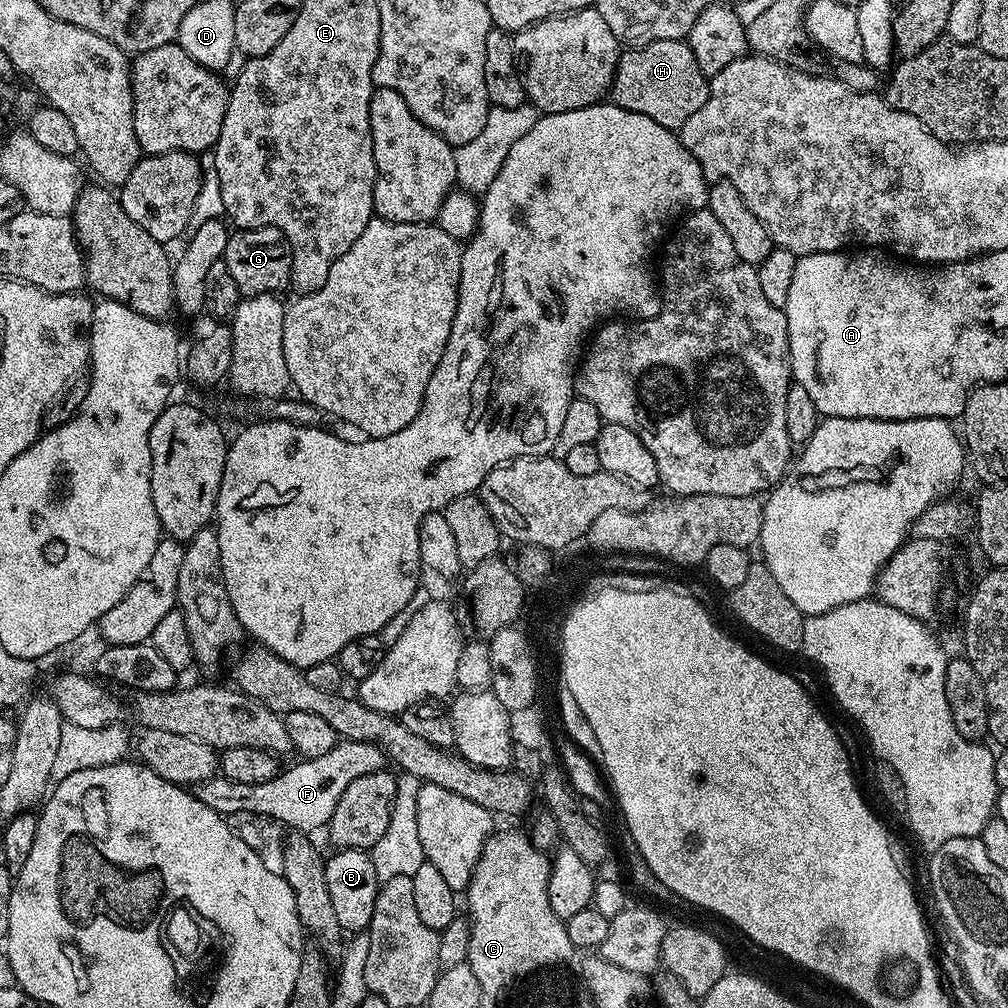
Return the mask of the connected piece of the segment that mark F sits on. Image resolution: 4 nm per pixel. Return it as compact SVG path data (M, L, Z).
M341 739L326 754L318 758L300 758L297 764L285 767L270 782L230 782L219 774L206 782L195 785L194 791L198 802L206 802L210 810L222 817L230 814L258 814L269 821L277 820L280 824L292 828L296 834L313 834L323 829L334 814L334 806L338 806L338 798L342 798L342 790L354 782L354 778L362 778L362 774L374 774L385 767L384 749L370 741L354 741Z

